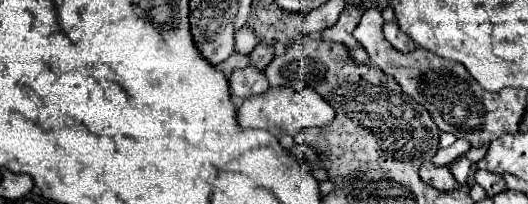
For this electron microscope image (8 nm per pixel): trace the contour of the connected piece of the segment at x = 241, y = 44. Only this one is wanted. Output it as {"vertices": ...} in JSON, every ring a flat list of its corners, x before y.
{"vertices":[[242,27,242,29,236,33,234,53,248,55,248,53,250,53,254,47,256,47,256,37,254,37,254,33,252,33,248,27]]}

